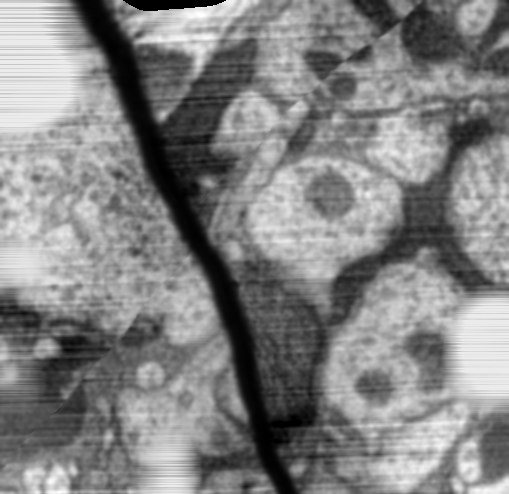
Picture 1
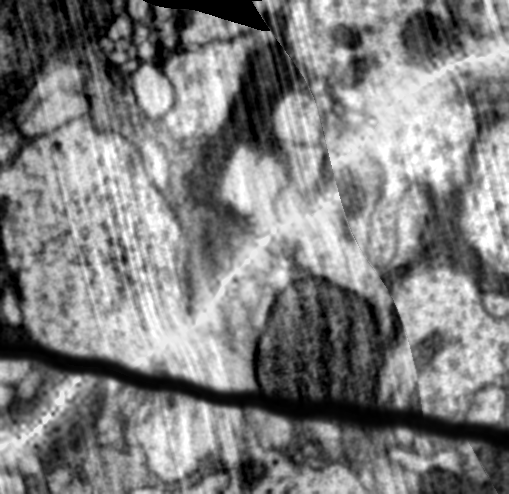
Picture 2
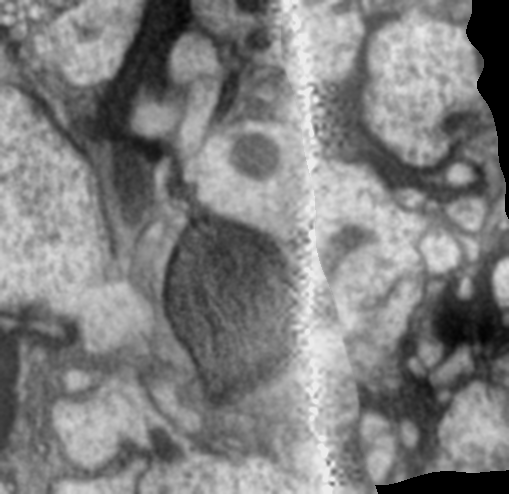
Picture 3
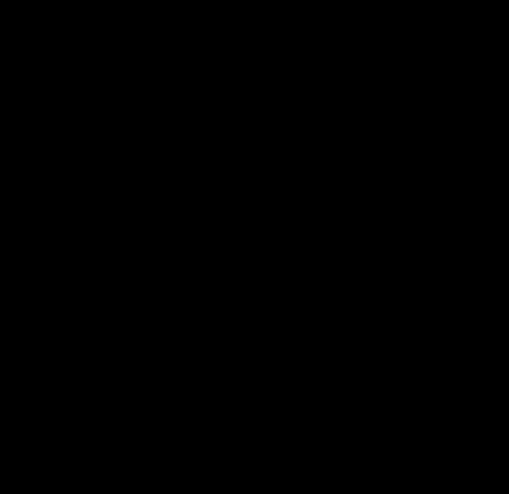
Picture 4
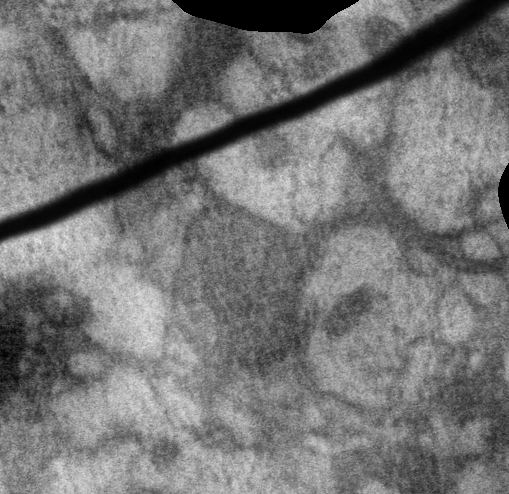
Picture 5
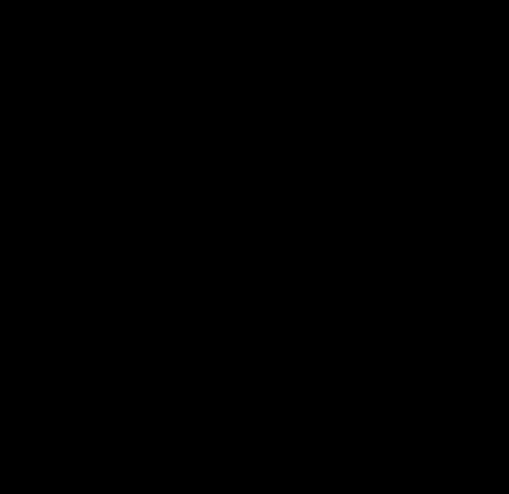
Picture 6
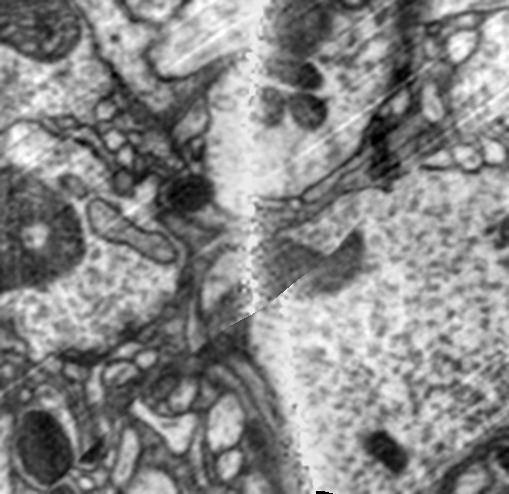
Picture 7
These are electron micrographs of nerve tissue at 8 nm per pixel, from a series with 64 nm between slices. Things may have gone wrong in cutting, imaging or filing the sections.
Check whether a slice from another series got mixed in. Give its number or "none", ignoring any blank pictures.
7

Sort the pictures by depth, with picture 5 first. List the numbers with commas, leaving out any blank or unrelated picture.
5, 2, 3, 1

